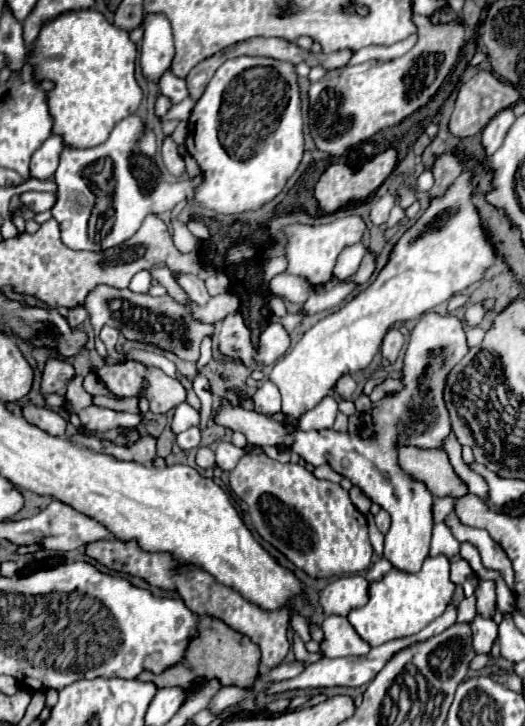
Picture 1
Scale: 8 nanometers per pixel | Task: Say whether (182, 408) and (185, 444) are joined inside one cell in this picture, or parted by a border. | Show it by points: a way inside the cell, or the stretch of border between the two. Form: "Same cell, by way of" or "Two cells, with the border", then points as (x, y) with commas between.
Two cells, with the border (177, 435), (180, 432), (184, 432), (184, 430), (188, 430), (188, 428), (199, 426)

